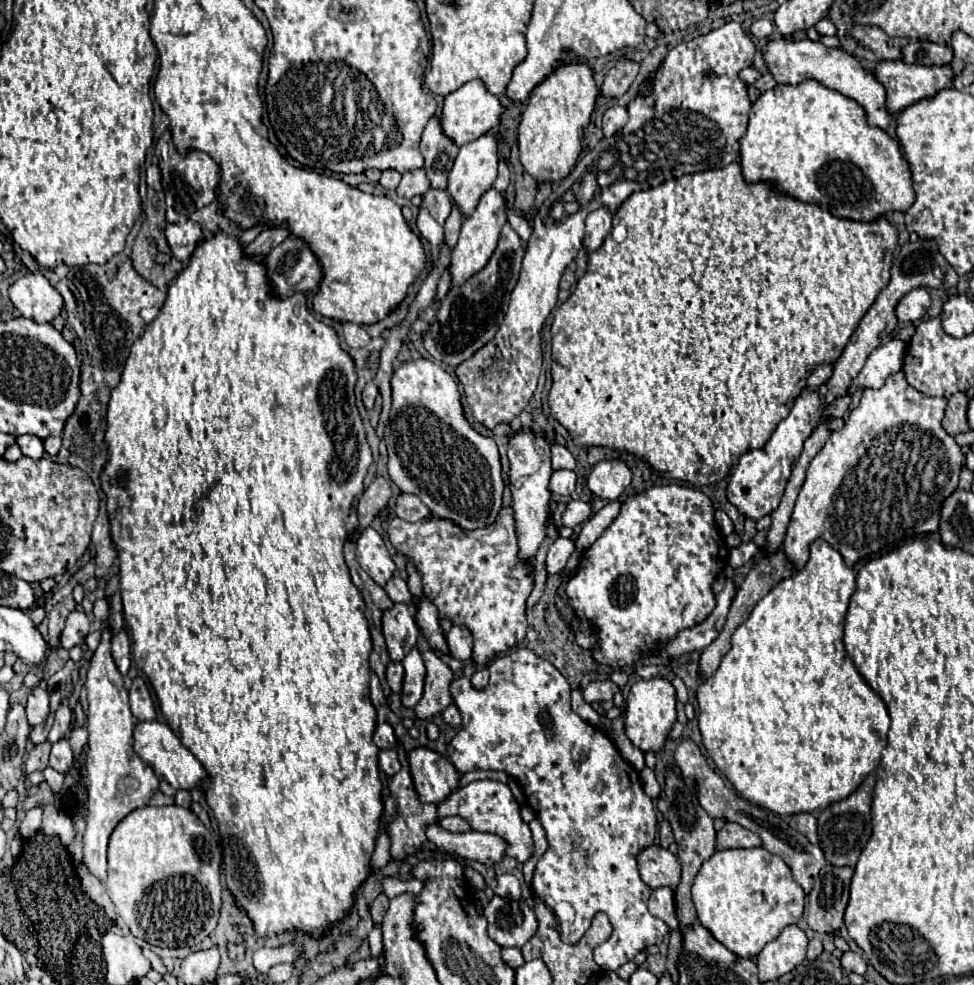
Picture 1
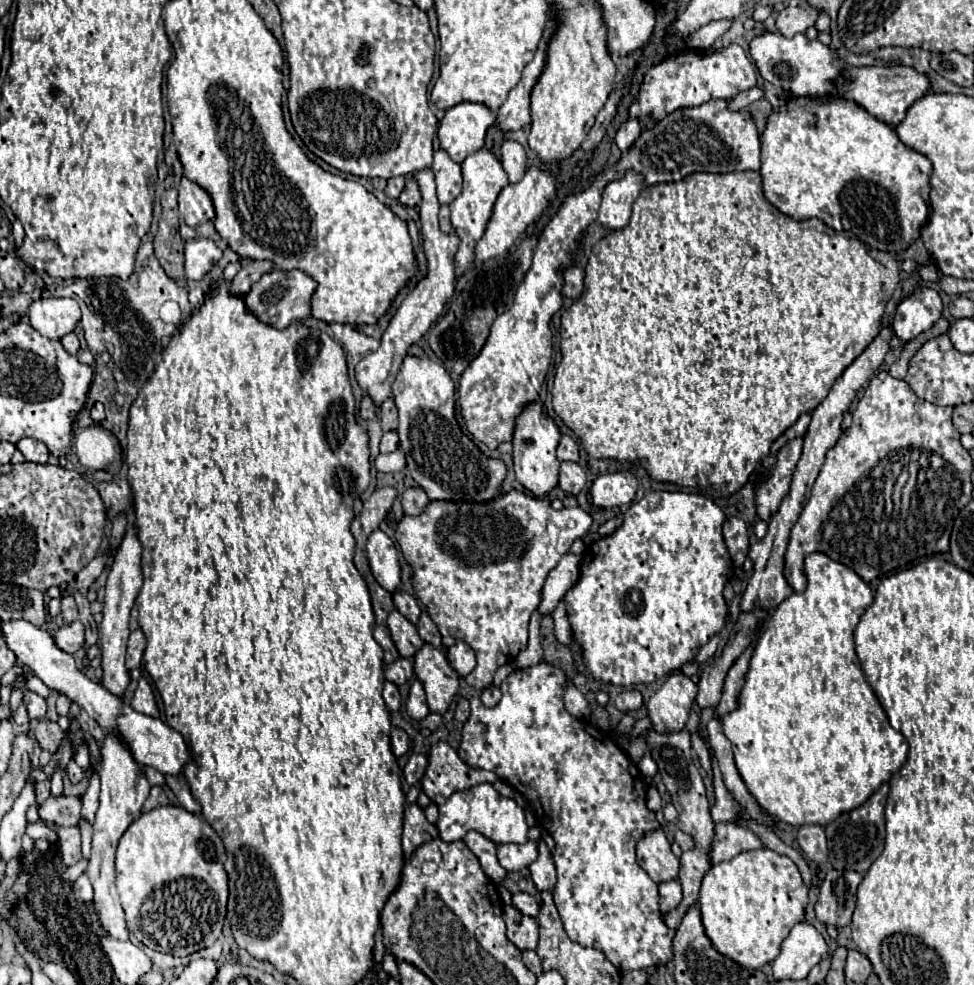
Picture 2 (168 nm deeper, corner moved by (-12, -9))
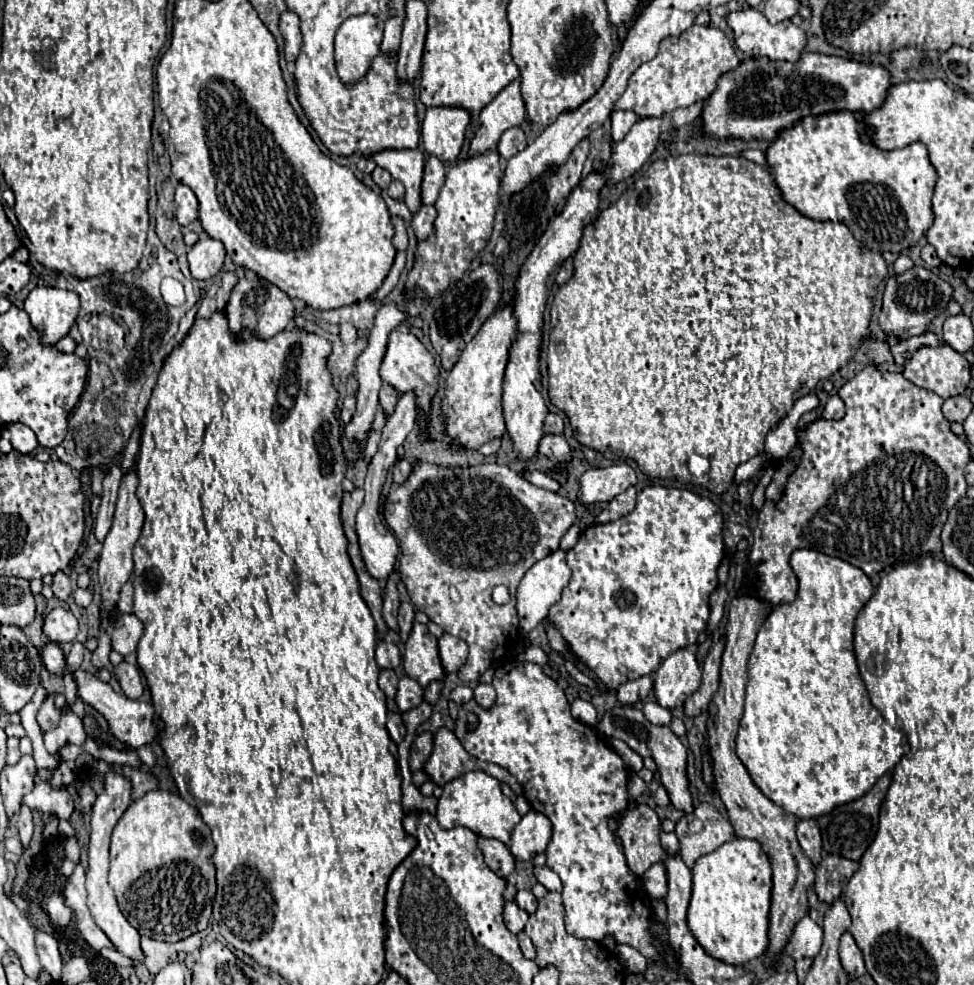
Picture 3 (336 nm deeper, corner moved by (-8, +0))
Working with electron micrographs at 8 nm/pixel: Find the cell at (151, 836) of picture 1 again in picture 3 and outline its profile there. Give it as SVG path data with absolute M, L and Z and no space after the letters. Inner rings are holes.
M148 791L142 799L134 801L120 817L112 831L110 843L110 885L116 893L122 915L142 935L156 941L176 943L208 927L212 917L212 903L216 895L216 867L212 855L216 845L210 827L202 821L200 813L182 797L168 791ZM148 873L148 889L130 889L140 877Z

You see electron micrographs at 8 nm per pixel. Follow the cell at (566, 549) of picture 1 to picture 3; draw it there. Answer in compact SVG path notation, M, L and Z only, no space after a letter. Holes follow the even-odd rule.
M558 549L558 551L550 553L548 557L540 559L536 565L532 565L526 571L524 579L518 585L518 593L516 593L516 599L518 599L516 609L518 609L520 627L522 627L524 635L548 617L550 607L560 599L560 593L568 585L568 581L570 581L570 567L566 563L566 553L562 549Z

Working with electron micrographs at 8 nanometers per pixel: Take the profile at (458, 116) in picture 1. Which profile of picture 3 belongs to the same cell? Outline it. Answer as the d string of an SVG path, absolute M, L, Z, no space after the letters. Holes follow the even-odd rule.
M430 107L422 121L422 145L440 161L454 161L464 145L470 111L462 107Z

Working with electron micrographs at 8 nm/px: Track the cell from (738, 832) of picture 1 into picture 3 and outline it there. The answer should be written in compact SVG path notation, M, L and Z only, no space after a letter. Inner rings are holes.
M700 803L700 805L696 807L696 811L694 811L692 817L682 817L682 819L676 823L676 835L678 835L678 841L680 841L680 855L682 855L684 863L686 863L690 869L692 869L692 865L694 865L694 861L696 861L698 857L712 853L716 847L720 847L722 843L726 843L726 841L730 841L730 839L736 839L736 833L734 833L732 823L730 823L714 805L710 805L710 803ZM692 817L694 817L694 819L700 819L700 821L704 823L704 829L702 829L700 833L692 833L692 831L688 829L688 823L690 823Z

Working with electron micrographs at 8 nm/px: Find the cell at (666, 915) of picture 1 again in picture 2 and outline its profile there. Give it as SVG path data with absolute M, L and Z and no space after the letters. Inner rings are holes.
M678 880L660 882L658 888L660 888L660 910L662 910L662 914L666 914L666 912L674 910L680 904L682 888L680 888Z

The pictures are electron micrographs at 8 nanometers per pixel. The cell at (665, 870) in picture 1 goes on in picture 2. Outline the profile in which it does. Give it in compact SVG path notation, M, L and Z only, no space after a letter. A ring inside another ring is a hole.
M662 828L650 830L644 838L640 838L636 844L636 860L656 884L678 878L680 860L672 854Z

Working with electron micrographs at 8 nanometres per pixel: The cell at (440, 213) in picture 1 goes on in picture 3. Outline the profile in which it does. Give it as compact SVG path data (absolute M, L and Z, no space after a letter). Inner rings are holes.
M422 205L420 213L414 215L412 219L412 227L416 231L416 237L418 241L424 241L428 239L432 233L434 233L434 221L436 221L436 207L434 205Z

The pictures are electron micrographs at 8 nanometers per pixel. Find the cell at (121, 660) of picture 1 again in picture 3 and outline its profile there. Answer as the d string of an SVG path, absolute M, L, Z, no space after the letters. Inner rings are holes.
M118 615L112 631L112 649L124 657L134 653L142 633L144 625L136 615Z

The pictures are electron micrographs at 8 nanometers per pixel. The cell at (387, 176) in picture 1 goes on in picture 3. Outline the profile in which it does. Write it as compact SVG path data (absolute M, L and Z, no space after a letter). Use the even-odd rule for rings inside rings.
M376 167L374 173L372 173L372 179L374 179L374 183L376 183L380 189L388 189L388 185L390 185L390 181L392 181L392 175L390 175L386 169Z

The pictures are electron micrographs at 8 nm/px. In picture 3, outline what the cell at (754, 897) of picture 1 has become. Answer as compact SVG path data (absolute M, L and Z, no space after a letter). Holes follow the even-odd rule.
M732 839L700 857L692 869L694 887L688 927L712 957L744 965L768 949L768 909L772 901L772 863L754 839Z

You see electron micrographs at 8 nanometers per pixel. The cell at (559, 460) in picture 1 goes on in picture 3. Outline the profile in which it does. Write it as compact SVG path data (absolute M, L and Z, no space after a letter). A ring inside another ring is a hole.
M548 413L546 421L544 421L544 429L550 435L564 435L564 421L562 421L562 417L558 417L556 413Z

